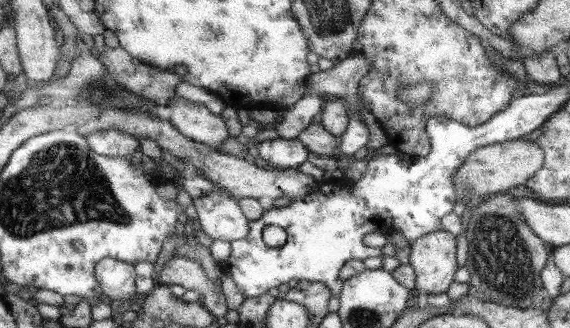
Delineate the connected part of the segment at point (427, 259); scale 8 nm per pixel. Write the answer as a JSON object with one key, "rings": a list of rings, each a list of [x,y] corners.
{"rings":[[[443,230],[423,235],[410,245],[408,264],[415,274],[414,289],[418,293],[445,293],[449,283],[453,281],[453,273],[457,269],[455,263],[455,235]]]}

